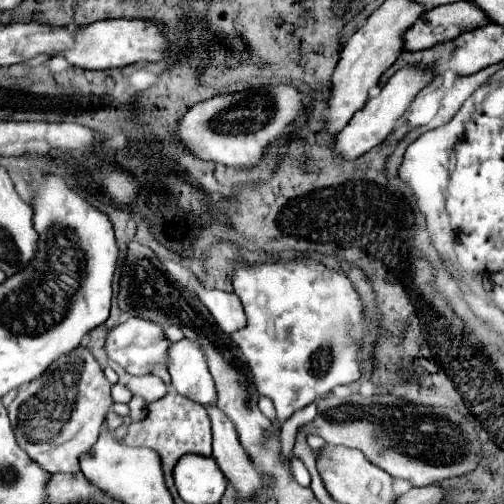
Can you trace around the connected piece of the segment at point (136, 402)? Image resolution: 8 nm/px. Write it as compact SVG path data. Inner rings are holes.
M133 396L131 402L129 402L129 408L131 408L129 416L131 416L135 422L137 422L137 420L143 420L143 418L147 416L147 402L145 402L141 396Z

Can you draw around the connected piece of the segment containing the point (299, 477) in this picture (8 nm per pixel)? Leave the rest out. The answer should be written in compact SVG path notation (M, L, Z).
M291 458L291 470L293 470L293 478L295 478L295 482L297 484L301 484L301 486L309 486L311 484L311 476L309 476L309 470L305 468L305 464L299 460L299 458Z

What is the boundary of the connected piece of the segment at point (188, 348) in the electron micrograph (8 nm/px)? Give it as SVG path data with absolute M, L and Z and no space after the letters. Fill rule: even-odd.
M189 338L175 342L169 350L167 370L171 374L173 388L181 396L201 406L211 406L217 402L217 390L207 370L205 350L199 342L191 342Z

